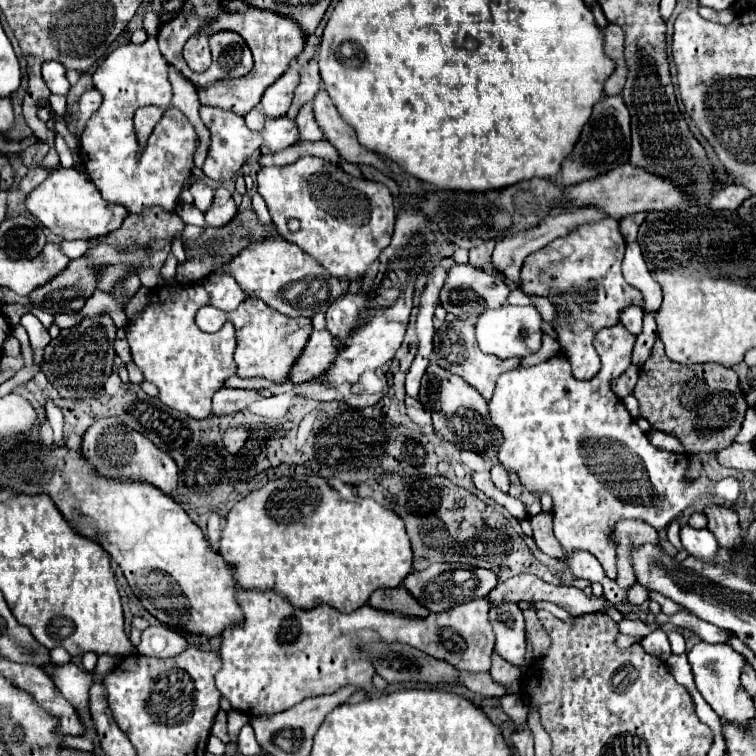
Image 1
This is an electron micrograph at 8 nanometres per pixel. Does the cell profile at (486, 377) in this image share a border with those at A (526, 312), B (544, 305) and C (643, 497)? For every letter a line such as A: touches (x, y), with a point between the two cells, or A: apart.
A: touches (490, 353)
B: apart
C: touches (497, 380)

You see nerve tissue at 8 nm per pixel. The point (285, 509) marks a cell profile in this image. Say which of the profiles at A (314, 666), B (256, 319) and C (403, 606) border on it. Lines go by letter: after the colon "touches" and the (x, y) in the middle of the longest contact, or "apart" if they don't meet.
A: touches (301, 607)
B: apart
C: touches (382, 588)

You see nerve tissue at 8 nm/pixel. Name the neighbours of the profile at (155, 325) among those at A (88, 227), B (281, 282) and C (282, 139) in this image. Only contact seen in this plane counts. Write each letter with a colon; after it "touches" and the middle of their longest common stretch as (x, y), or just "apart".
A: apart
B: touches (235, 279)
C: apart

